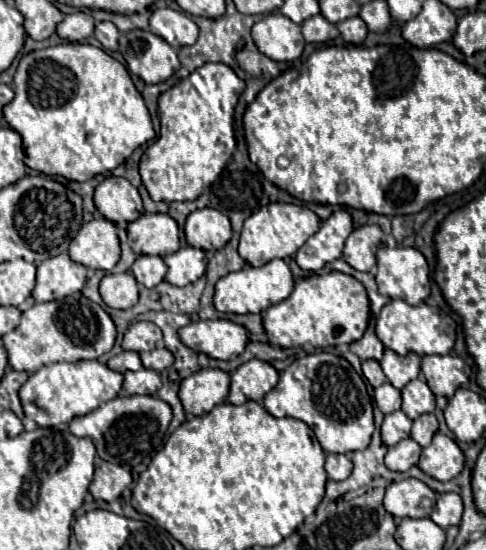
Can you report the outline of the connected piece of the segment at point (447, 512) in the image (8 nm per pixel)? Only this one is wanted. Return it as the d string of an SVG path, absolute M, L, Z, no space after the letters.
M441 493L437 497L437 505L431 513L431 519L447 529L451 525L459 525L461 523L461 515L463 515L463 501L457 493Z

